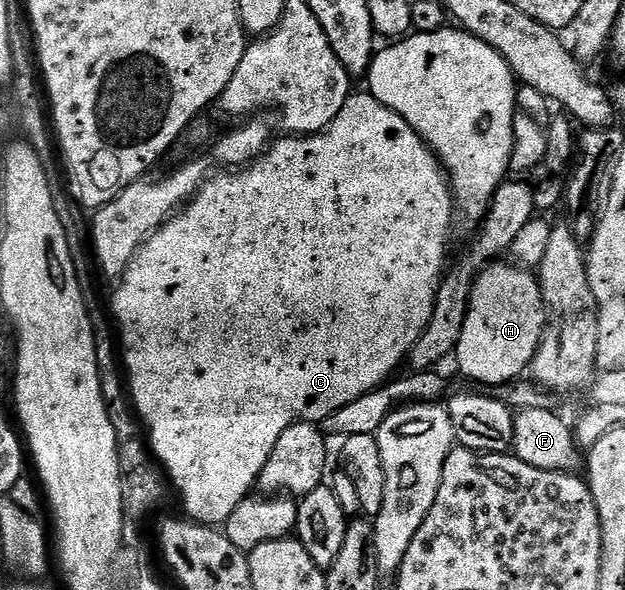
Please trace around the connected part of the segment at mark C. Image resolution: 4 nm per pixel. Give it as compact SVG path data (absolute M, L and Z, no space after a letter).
M356 91L347 99L345 106L341 106L341 114L337 114L337 118L333 118L333 122L324 132L317 132L313 136L284 135L282 138L279 138L283 140L276 139L274 143L260 155L258 160L240 167L238 170L224 171L227 172L224 176L215 176L212 180L211 177L204 179L202 188L195 193L194 198L191 199L186 206L180 208L171 219L166 220L166 222L137 249L134 258L131 259L129 266L125 269L121 279L118 281L118 284L120 284L119 289L115 292L115 312L113 308L113 316L114 319L115 316L119 319L117 332L121 337L122 351L123 348L127 351L124 356L122 353L121 364L125 369L125 380L129 385L129 396L133 401L134 411L137 413L138 419L142 421L142 423L144 420L144 422L147 423L148 430L151 431L149 448L153 453L154 459L165 469L174 491L176 488L176 490L183 495L183 508L187 511L184 513L186 513L190 519L200 524L209 524L212 526L226 525L229 514L233 514L233 510L237 510L237 506L246 496L252 495L261 470L265 466L265 462L269 462L269 454L273 454L273 446L277 446L277 438L281 438L281 434L290 424L298 424L303 421L322 422L329 414L333 414L333 410L341 410L341 406L349 406L349 402L353 402L357 398L361 398L365 394L375 391L377 388L382 388L388 380L392 379L394 372L391 371L393 371L402 360L404 363L404 361L410 357L411 347L417 343L423 331L429 326L429 318L433 318L433 306L439 293L439 284L443 281L443 274L449 267L447 247L451 244L451 223L454 222L455 216L457 217L457 205L451 191L451 181L447 173L444 172L443 166L435 156L435 153L432 152L427 143L415 133L413 126L409 126L409 122L405 122L405 118L401 118L401 114L389 110L389 106L377 102L377 98L373 98L370 91L362 91L363 92Z

